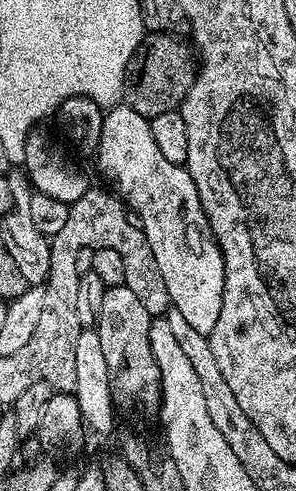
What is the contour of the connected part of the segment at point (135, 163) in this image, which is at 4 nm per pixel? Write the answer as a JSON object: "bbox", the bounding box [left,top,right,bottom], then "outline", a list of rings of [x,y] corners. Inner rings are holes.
{"bbox":[94,103,224,336],"outline":[[[124,103],[111,106],[104,113],[100,141],[94,150],[94,157],[99,171],[114,185],[113,190],[122,203],[131,212],[140,215],[140,227],[158,262],[171,306],[179,311],[196,331],[209,336],[213,327],[216,327],[220,308],[223,306],[224,263],[219,245],[211,235],[206,212],[200,203],[199,191],[196,190],[196,183],[193,183],[190,173],[185,166],[168,162],[152,136],[149,120]]]}

